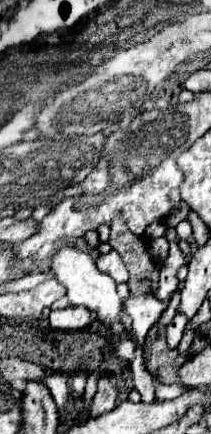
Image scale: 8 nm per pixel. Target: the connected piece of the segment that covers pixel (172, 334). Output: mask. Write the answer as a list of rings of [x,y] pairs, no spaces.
[[[175,314],[175,318],[173,318],[173,322],[167,326],[167,346],[169,348],[175,348],[177,344],[179,344],[179,340],[181,340],[181,336],[183,336],[183,332],[185,332],[185,326],[187,326],[187,318],[183,318],[183,314]]]

